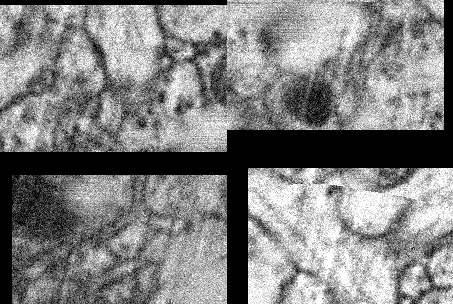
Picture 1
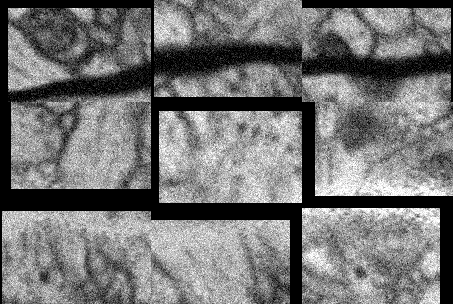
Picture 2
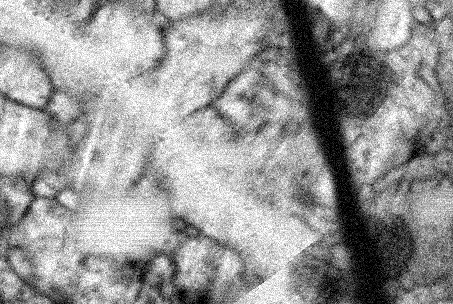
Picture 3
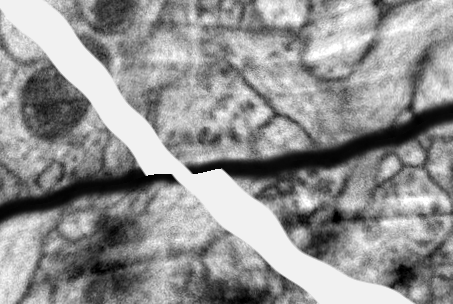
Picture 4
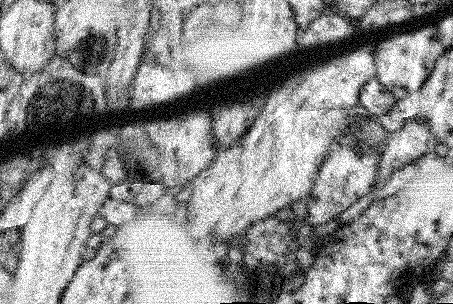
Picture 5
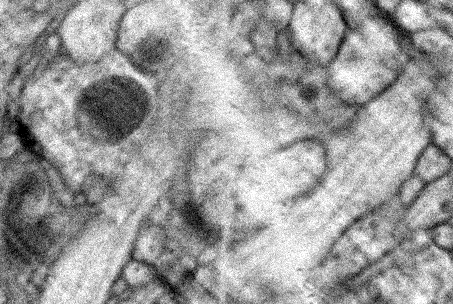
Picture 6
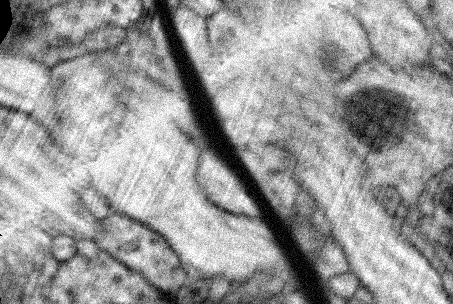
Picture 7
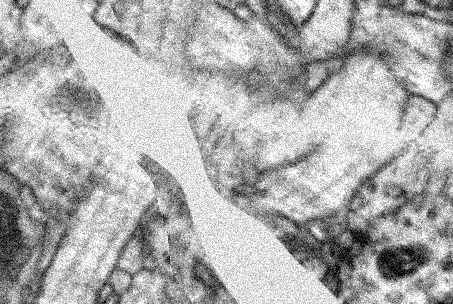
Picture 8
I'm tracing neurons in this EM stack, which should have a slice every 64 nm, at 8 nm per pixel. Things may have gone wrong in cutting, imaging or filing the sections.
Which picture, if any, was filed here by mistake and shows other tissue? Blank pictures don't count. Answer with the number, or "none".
none

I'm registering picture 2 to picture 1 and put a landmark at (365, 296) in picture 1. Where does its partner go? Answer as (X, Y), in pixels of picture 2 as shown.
(107, 109)

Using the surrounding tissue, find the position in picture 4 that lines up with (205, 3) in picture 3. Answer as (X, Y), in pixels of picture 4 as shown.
(267, 14)

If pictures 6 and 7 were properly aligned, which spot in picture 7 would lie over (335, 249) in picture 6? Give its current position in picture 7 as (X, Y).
(175, 261)

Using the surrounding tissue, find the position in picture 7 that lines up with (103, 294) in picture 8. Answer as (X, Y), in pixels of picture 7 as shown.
(368, 296)

